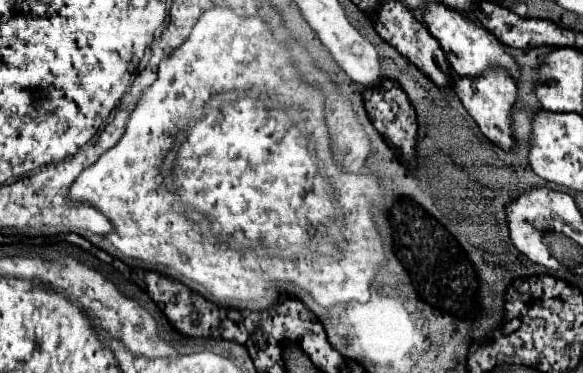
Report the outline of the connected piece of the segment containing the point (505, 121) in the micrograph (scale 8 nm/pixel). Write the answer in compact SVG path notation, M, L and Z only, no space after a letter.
M485 73L485 77L477 77L477 81L465 81L465 77L457 77L457 85L453 89L469 115L477 121L481 133L503 151L513 151L517 143L513 131L513 107L517 101L515 81L509 81L509 77L503 73Z

